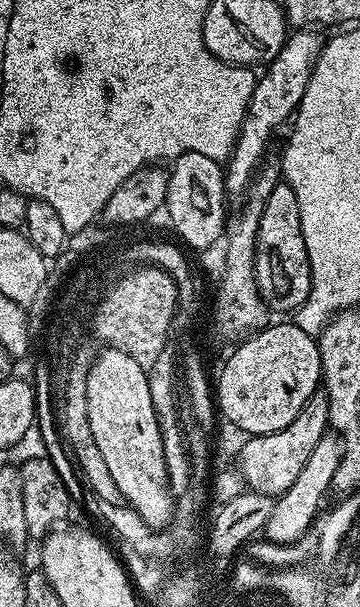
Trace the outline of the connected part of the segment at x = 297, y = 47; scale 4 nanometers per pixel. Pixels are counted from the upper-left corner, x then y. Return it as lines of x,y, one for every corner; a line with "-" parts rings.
296,29
284,40
278,57
267,64
265,75
261,74
254,85
254,93
250,97
250,105
244,114
244,120
238,133
238,141
234,145
232,155
226,161
224,173
224,189
229,196
243,196
252,183
252,178
265,162
268,146
280,126
287,124
295,116
300,107
302,97
306,93
306,85
310,85
310,77
318,57
322,53
325,40
320,39
321,32
316,29

